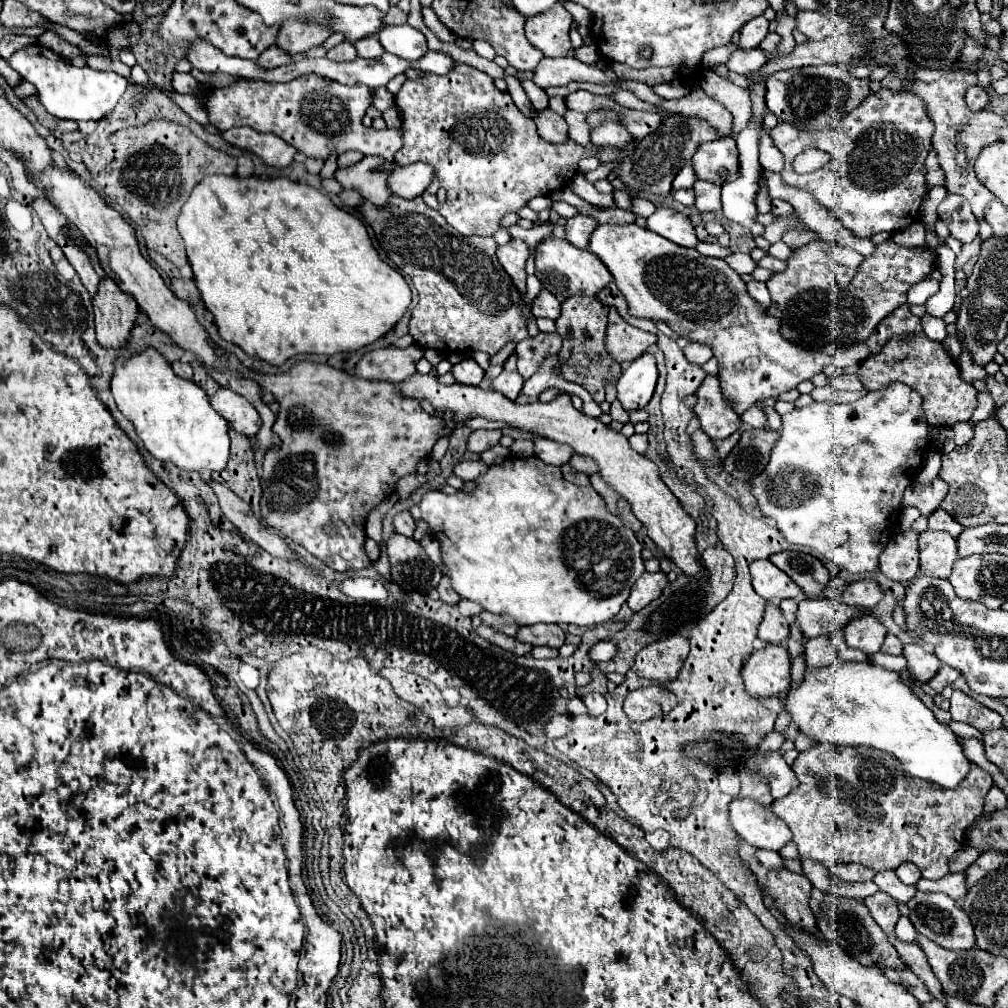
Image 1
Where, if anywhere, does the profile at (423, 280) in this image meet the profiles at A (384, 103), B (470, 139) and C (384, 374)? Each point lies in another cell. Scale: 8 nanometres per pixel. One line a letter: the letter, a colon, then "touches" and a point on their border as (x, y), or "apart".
A: apart
B: touches (450, 224)
C: touches (419, 345)

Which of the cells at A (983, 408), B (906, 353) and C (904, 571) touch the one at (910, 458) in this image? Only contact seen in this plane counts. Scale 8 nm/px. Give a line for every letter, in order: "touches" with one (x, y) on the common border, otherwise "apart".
A: apart
B: touches (911, 389)
C: touches (886, 547)

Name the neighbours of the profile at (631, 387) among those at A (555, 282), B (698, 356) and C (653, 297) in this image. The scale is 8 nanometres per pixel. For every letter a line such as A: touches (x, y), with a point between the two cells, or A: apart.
A: apart
B: apart
C: apart

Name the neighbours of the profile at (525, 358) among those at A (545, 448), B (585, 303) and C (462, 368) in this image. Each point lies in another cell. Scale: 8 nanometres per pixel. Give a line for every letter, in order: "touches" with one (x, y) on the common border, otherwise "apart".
A: apart
B: touches (561, 341)
C: apart

